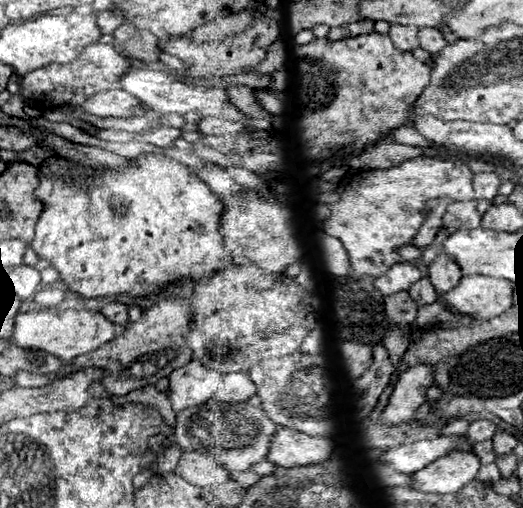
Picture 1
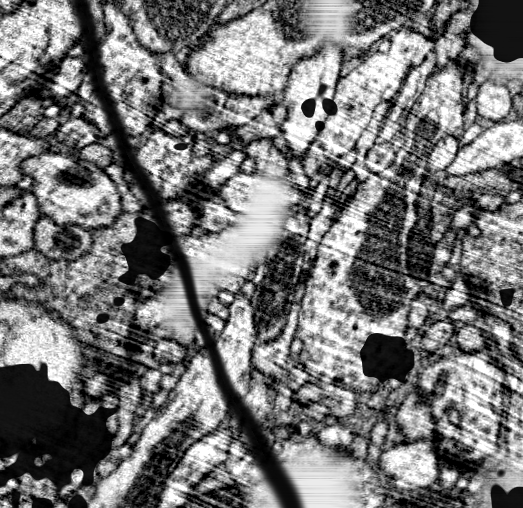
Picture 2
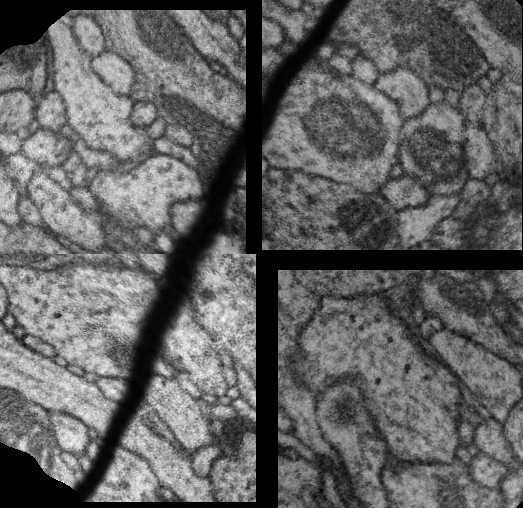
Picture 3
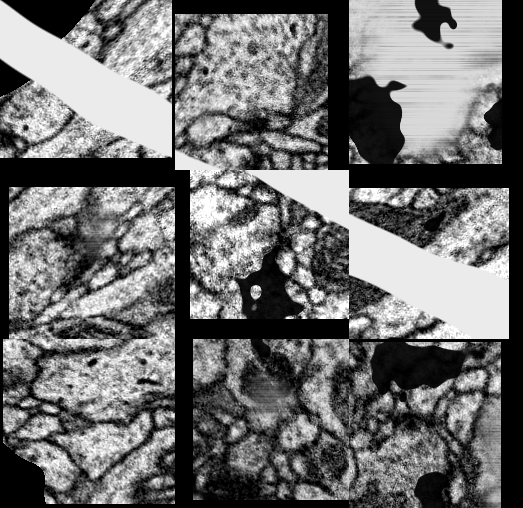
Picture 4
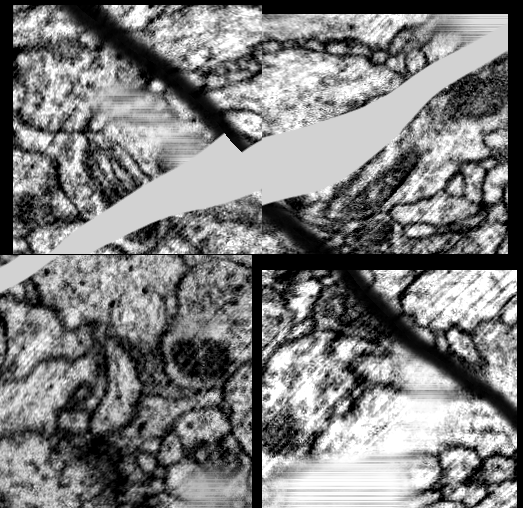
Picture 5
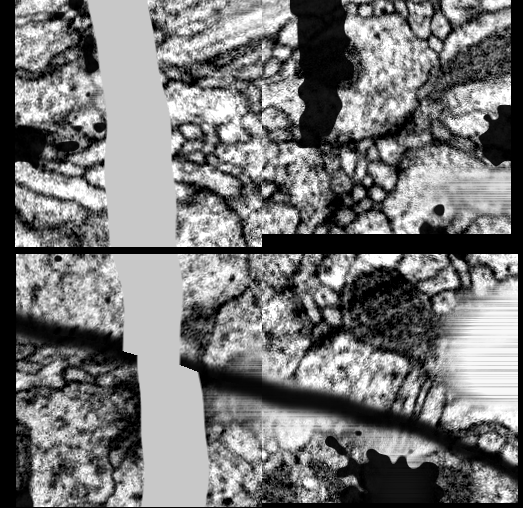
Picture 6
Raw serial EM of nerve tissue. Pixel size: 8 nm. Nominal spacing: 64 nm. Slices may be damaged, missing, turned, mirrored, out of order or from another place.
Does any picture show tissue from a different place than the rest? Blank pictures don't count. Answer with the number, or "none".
2

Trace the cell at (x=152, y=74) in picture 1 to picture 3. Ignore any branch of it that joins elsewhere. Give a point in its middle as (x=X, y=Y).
(x=178, y=409)

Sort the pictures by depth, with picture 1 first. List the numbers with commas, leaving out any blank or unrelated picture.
1, 6, 3, 4, 5

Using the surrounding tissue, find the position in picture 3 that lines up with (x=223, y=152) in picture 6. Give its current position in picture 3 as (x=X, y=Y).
(x=214, y=383)

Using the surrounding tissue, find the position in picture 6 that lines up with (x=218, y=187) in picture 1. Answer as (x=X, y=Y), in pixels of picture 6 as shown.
(x=241, y=203)

